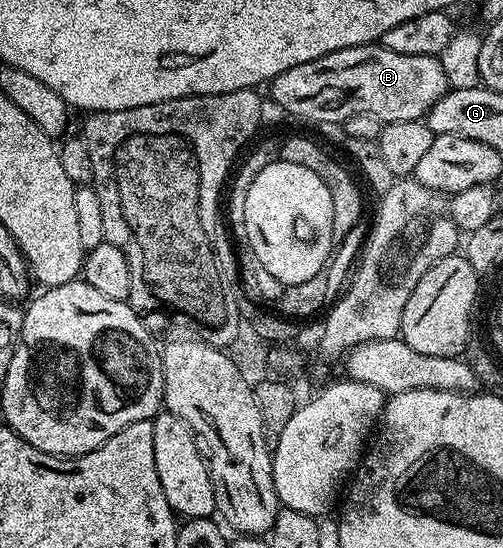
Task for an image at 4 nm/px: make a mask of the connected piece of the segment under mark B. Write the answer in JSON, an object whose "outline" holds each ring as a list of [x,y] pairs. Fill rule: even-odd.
{"outline":[[[379,43],[363,44],[346,50],[338,50],[318,58],[314,62],[302,62],[270,82],[272,100],[284,112],[297,116],[300,120],[313,120],[316,124],[343,125],[354,114],[374,114],[384,124],[410,122],[427,117],[428,111],[448,93],[448,79],[439,59],[422,54],[394,54]]]}

